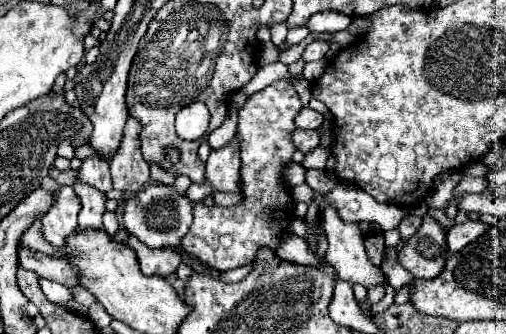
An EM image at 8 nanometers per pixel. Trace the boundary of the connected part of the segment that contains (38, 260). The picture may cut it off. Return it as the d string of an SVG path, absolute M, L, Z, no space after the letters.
M19 248L19 266L25 270L33 270L43 278L55 280L63 284L69 292L81 288L83 284L79 282L79 270L73 266L67 258L51 258L47 254L29 250L29 248Z

